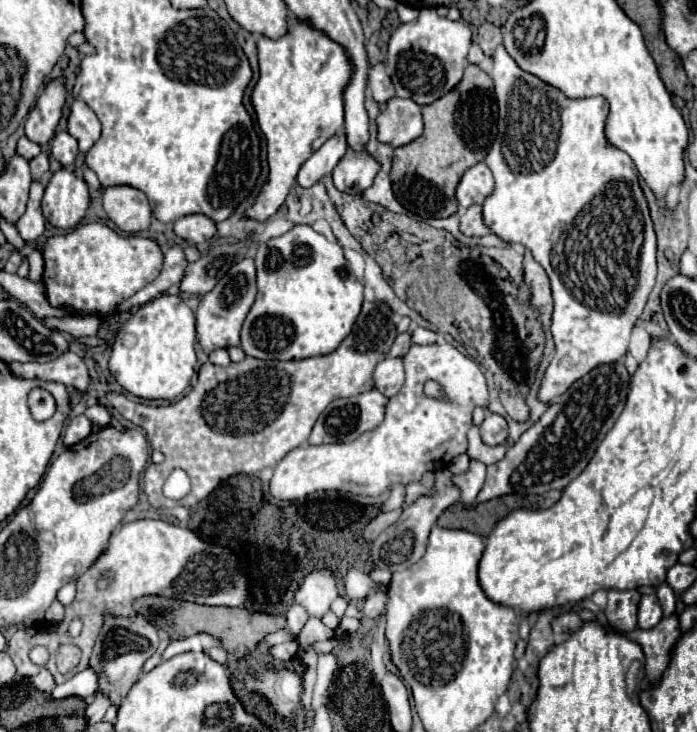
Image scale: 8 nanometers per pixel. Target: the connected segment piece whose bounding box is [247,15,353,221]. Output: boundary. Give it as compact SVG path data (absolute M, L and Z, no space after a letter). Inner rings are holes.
M293 15L287 21L287 33L283 37L269 39L261 35L257 49L261 75L251 101L259 127L267 137L269 181L247 215L265 221L285 201L301 165L341 129L345 107L343 93L353 77L353 65L343 45L309 21L301 21Z

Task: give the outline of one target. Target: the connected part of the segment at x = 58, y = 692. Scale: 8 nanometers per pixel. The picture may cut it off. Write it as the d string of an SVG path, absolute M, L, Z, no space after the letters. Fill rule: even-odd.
M87 667L83 669L81 673L75 673L71 679L67 679L65 683L57 685L51 693L51 697L55 699L63 699L63 697L71 697L71 695L77 695L77 697L91 697L91 695L97 695L99 693L99 675L95 673L93 667Z

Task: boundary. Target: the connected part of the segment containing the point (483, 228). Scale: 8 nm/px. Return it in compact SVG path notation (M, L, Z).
M471 205L467 211L463 211L463 215L461 215L461 231L467 237L481 237L481 235L491 233L491 229L483 221L481 205Z

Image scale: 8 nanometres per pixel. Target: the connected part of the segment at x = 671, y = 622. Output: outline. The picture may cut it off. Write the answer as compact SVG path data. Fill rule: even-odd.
M675 613L669 617L663 617L661 623L657 623L651 629L635 629L627 635L629 639L633 639L641 645L641 649L645 653L647 679L651 683L655 683L661 677L663 669L667 667L671 647L675 645L679 635L681 635L679 619Z

